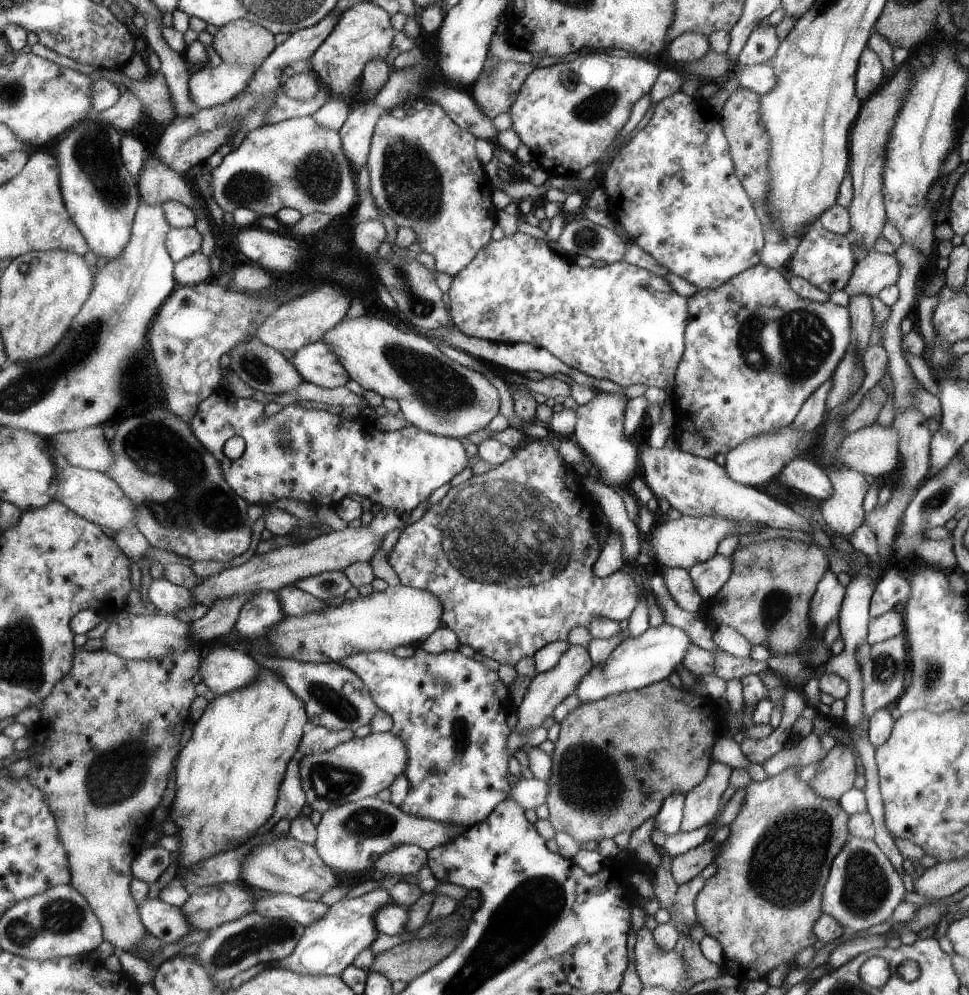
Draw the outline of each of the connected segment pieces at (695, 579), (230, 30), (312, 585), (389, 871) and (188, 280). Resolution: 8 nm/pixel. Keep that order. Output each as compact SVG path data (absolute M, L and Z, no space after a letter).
M716 554L709 560L692 566L689 573L696 592L702 600L708 601L728 582L732 573L732 560L730 556Z
M239 19L220 26L212 45L227 64L256 64L260 67L276 49L274 36L266 28Z
M325 571L312 577L302 578L294 586L325 602L331 598L344 596L353 587L342 571Z
M404 844L390 850L375 863L375 870L386 875L408 876L423 872L427 865L427 852L414 844Z
M199 251L175 262L174 278L178 287L196 285L208 280L212 276L210 261L210 257Z

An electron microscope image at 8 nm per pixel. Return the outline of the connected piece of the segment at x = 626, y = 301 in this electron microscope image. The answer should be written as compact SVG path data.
M519 231L498 242L491 240L489 245L484 246L476 254L476 257L472 258L471 263L464 266L459 274L456 274L448 294L450 302L448 305L451 307L449 310L450 318L452 318L455 328L465 336L485 339L494 343L527 343L534 347L541 347L554 354L569 368L576 369L593 378L612 381L624 388L636 384L662 389L674 386L676 370L687 351L686 331L691 323L688 298L682 298L680 294L676 294L667 279L656 276L656 274L638 266L627 264L625 261L615 264L607 263L604 268L580 267L576 261L556 254L544 240L532 238L532 236Z

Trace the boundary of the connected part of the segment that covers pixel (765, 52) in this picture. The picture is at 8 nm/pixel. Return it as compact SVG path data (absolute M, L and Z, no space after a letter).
M759 25L750 34L736 62L740 66L764 65L776 55L780 42L776 34L776 26Z

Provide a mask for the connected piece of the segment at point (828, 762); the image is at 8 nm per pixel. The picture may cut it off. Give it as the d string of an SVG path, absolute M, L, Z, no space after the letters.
M836 744L827 752L818 764L816 776L810 780L819 796L838 801L844 792L853 788L853 781L858 775L855 757L854 748L844 744Z

